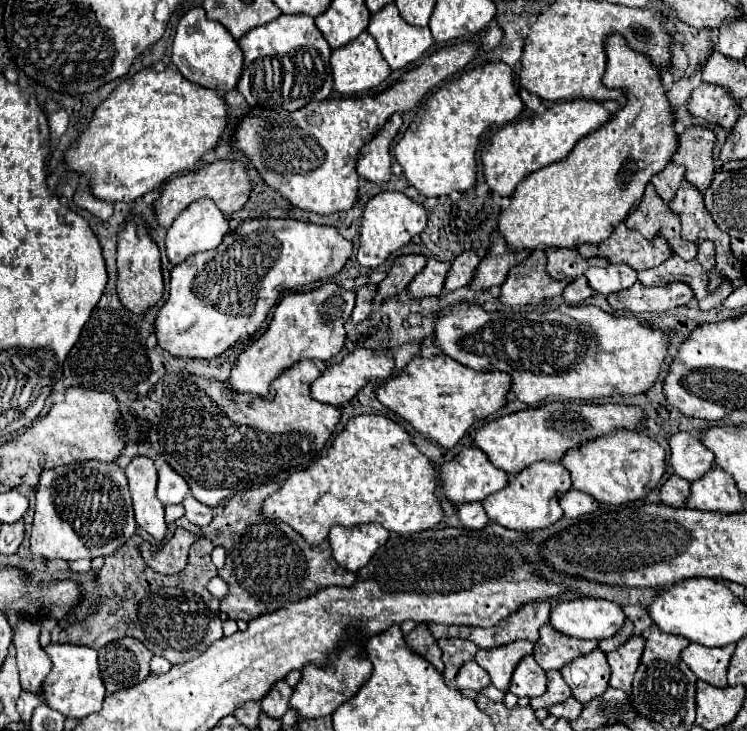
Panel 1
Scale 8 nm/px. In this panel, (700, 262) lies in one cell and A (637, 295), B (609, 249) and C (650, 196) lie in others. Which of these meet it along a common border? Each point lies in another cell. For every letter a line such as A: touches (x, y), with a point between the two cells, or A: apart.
A: touches (668, 283)
B: touches (656, 265)
C: touches (682, 257)

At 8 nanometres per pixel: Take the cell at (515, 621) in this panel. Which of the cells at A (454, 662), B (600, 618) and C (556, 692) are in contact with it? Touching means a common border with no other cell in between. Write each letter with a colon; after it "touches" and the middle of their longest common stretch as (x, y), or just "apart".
A: touches (462, 639)
B: touches (549, 613)
C: apart

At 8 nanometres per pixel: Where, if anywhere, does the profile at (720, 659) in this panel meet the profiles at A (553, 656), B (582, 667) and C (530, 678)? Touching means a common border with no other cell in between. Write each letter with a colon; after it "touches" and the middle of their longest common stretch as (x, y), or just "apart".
A: apart
B: apart
C: apart

